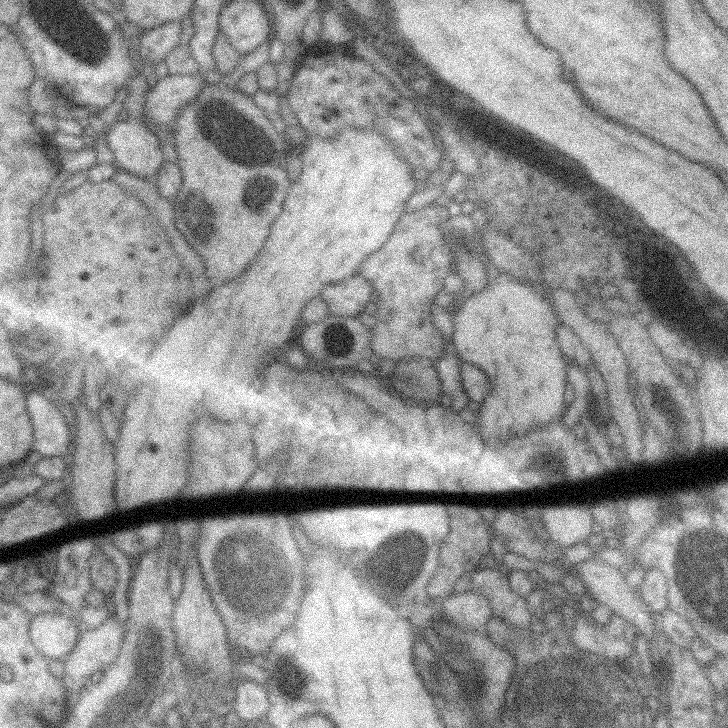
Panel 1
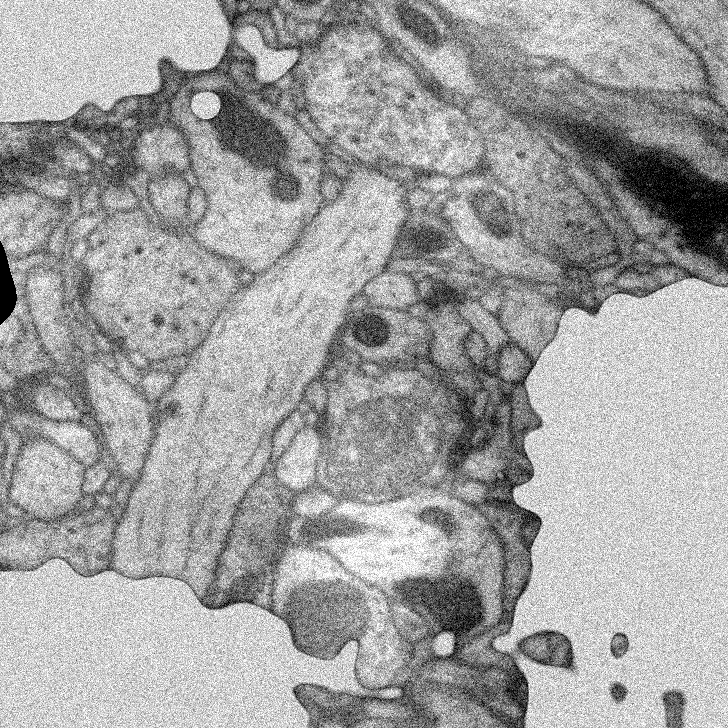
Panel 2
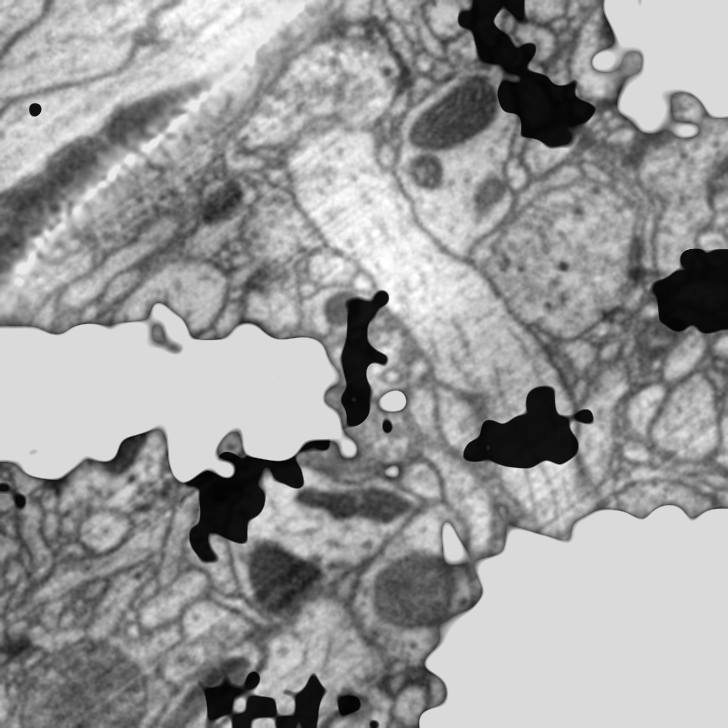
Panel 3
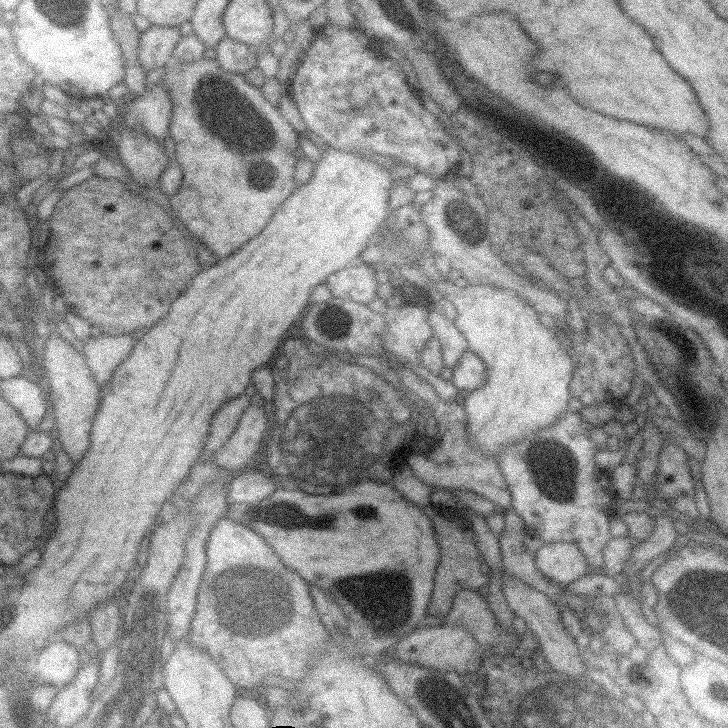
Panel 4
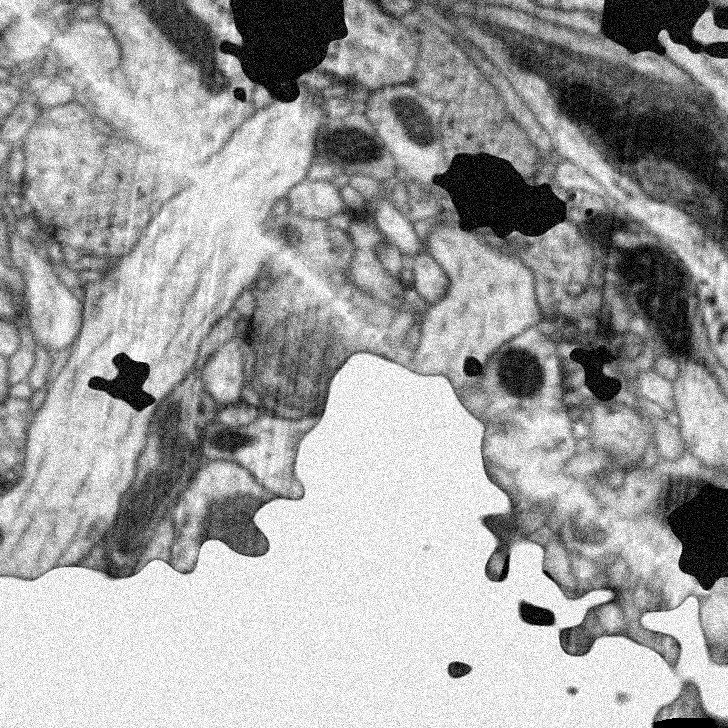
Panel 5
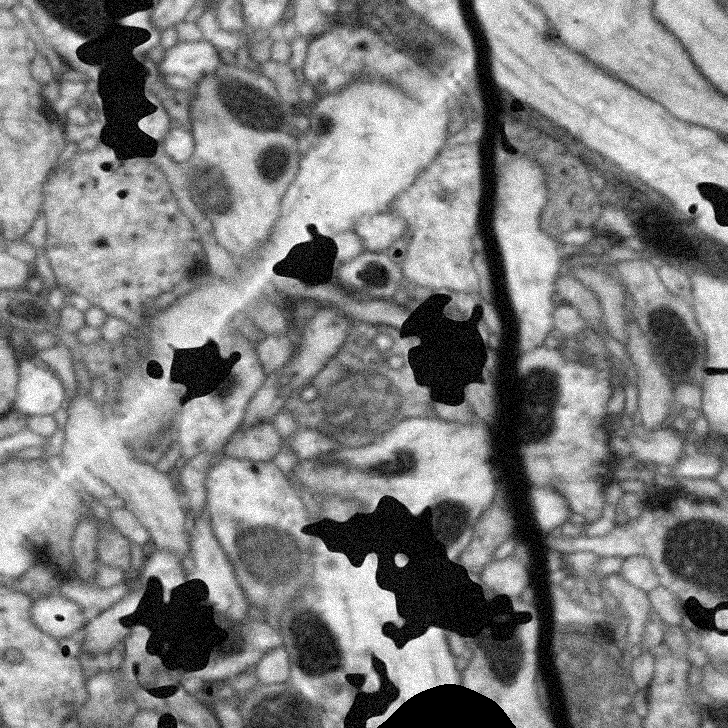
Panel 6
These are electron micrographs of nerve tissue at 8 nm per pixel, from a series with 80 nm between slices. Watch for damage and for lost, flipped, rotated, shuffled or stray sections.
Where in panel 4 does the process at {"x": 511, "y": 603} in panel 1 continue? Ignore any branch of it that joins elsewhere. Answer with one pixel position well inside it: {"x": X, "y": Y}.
{"x": 469, "y": 610}

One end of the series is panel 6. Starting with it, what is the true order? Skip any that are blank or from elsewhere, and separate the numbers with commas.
6, 1, 3, 4, 2, 5

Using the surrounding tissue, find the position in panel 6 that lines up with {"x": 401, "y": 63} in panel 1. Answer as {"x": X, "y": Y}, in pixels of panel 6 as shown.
{"x": 413, "y": 29}

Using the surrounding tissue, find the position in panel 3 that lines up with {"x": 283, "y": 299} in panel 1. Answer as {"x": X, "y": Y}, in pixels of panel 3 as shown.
{"x": 394, "y": 272}

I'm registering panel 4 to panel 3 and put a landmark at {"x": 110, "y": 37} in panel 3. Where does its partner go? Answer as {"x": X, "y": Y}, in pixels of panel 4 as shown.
{"x": 599, "y": 75}

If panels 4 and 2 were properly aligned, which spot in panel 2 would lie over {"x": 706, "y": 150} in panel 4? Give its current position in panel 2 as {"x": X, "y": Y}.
{"x": 726, "y": 115}

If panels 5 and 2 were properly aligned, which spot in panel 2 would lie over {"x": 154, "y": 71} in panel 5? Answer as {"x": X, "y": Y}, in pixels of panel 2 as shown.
{"x": 222, "y": 178}

